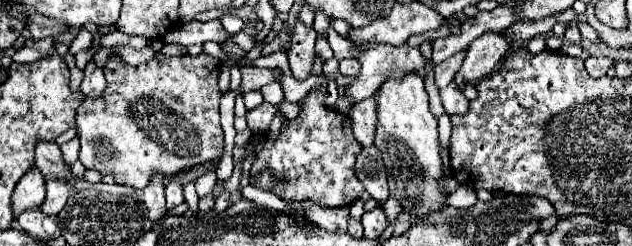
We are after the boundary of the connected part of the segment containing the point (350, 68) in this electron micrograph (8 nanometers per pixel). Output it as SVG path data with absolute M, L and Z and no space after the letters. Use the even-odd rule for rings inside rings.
M342 59L340 61L340 73L344 77L356 77L360 73L360 63L358 59Z

